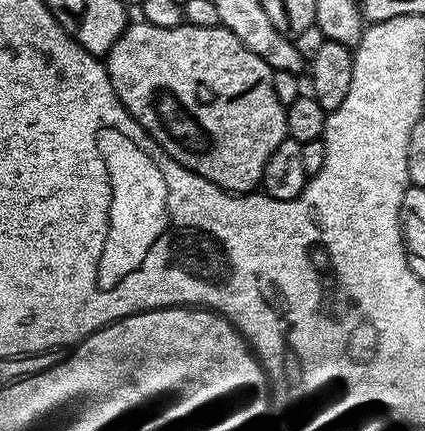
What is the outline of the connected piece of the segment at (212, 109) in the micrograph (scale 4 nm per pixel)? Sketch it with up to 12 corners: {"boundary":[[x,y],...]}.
{"boundary":[[127,24],[104,54],[175,165],[232,195],[286,136],[232,31]]}

